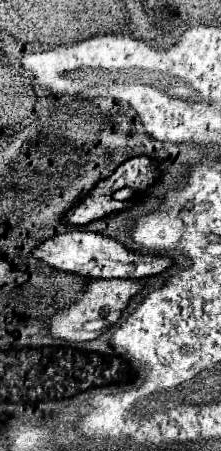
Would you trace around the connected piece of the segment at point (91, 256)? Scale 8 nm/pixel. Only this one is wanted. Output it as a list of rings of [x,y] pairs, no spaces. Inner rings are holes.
[[[74,230],[74,232],[48,238],[32,254],[56,270],[76,272],[80,276],[92,276],[92,278],[132,278],[136,280],[136,278],[160,274],[164,268],[172,264],[170,258],[162,258],[162,256],[136,256],[112,238],[106,238],[94,232],[82,232],[82,230]]]

